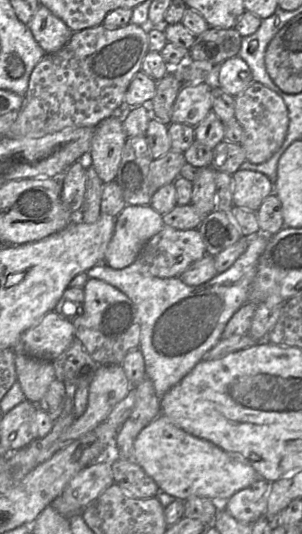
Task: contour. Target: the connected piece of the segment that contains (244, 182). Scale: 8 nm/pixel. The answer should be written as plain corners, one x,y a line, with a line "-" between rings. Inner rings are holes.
239,169
231,176
234,206
256,212
265,198
273,193
272,183
261,172

